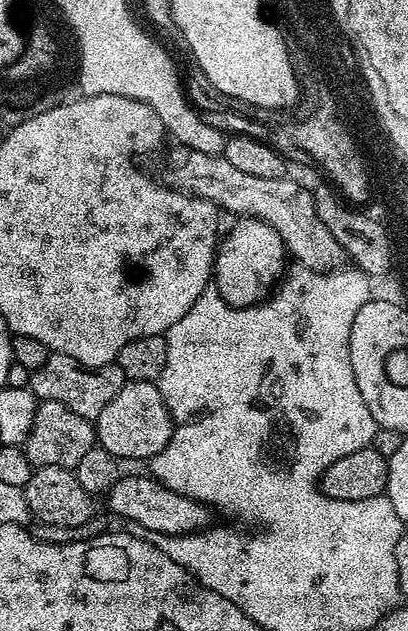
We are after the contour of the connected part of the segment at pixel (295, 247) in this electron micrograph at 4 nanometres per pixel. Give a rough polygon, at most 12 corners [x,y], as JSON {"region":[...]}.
{"region":[[164,149],[165,187],[267,221],[302,268],[345,251],[291,176],[253,177],[220,153]]}

